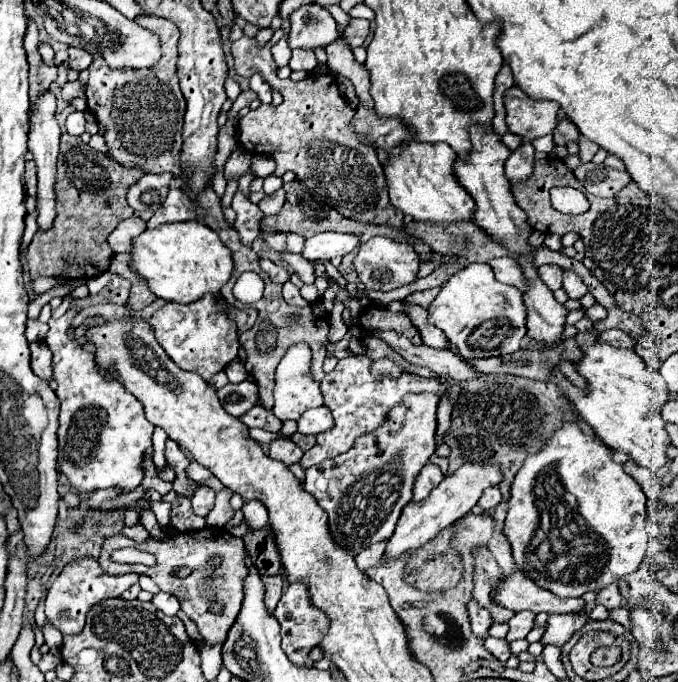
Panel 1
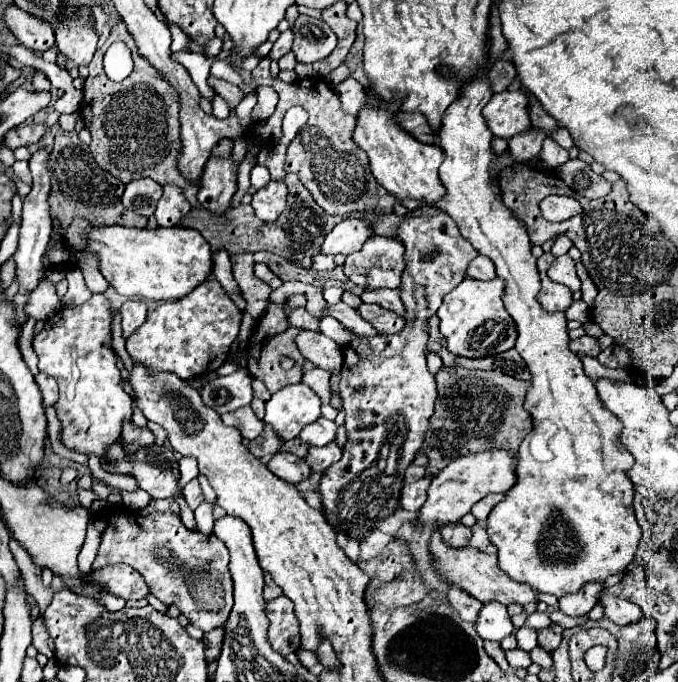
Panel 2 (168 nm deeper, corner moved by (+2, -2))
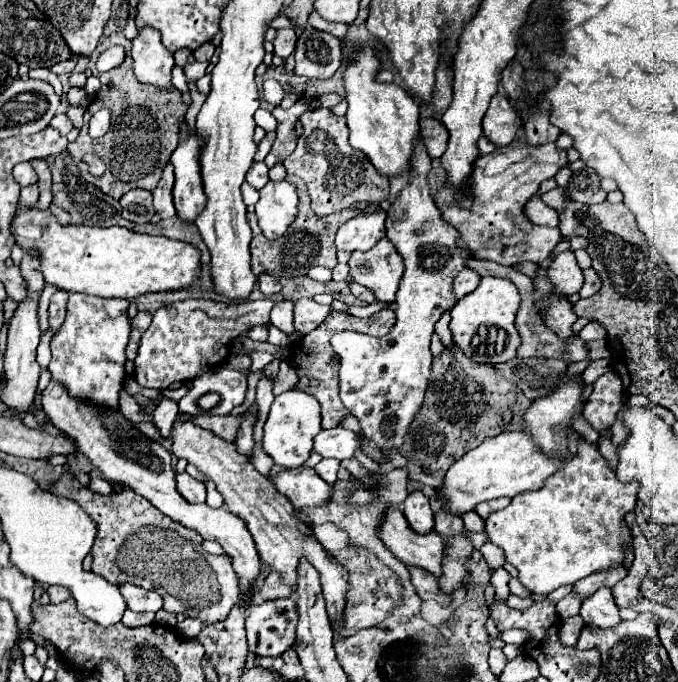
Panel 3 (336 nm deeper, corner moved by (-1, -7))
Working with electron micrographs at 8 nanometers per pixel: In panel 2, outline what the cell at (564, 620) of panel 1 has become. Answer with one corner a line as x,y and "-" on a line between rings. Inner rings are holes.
591,582
583,586
577,594
567,594
559,598
559,610
567,616
583,616
587,614
599,600
599,592
603,590
601,582

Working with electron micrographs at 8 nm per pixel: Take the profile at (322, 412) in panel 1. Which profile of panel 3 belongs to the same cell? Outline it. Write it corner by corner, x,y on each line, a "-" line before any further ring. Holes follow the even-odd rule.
342,427
320,431
314,439
314,451
322,457
344,461
354,457
354,453
358,451
358,437
356,433

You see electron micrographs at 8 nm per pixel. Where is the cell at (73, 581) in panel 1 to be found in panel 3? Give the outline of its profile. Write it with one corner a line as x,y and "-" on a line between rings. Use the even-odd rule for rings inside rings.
130,583
122,585
120,591
122,591
122,597
128,603
128,609
132,609
136,613
142,613
142,611
156,613
156,611
162,609
162,599
156,591
146,591
146,589
130,585

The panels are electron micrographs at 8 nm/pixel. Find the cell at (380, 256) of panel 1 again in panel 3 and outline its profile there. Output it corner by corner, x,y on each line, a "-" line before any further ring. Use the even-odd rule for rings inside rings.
380,239
370,251
352,253
350,277
362,287
370,289
376,301
392,303
404,273
402,257
394,251
394,245
386,239

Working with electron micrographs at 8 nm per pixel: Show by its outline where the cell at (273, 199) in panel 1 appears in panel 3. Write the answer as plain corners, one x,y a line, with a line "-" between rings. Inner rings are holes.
270,181
260,189
260,199
256,203
258,225
268,239
278,239
286,233
298,213
296,187
288,181

